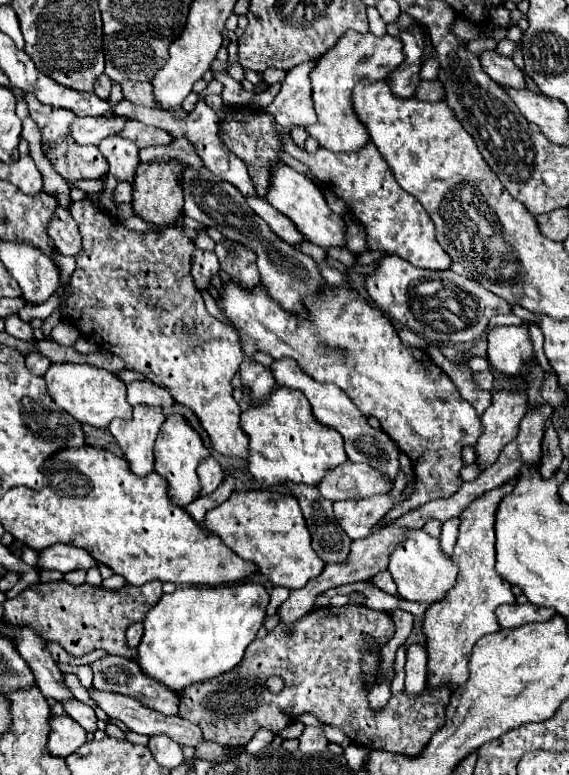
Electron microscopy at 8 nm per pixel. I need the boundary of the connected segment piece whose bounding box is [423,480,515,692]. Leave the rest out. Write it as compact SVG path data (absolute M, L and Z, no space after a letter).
M513 480L495 488L475 500L467 510L461 512L459 524L459 540L451 560L457 564L459 574L443 600L435 602L425 610L423 616L423 636L425 636L425 652L427 652L427 688L449 688L455 692L461 684L467 682L467 662L473 644L485 636L499 632L499 624L495 620L495 608L499 604L513 604L515 596L511 592L511 584L495 572L495 510L499 500L513 490Z

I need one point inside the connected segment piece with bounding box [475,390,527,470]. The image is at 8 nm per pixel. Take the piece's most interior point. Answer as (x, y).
(500, 421)

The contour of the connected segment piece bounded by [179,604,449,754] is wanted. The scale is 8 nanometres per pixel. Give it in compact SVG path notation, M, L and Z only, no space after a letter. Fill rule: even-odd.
M363 604L315 608L291 628L291 634L279 624L263 640L253 640L241 664L231 672L185 688L185 692L179 694L179 716L197 724L207 742L243 748L259 728L277 734L307 712L323 724L337 726L351 742L369 750L417 754L425 748L433 732L441 728L441 722L445 722L449 692L445 692L445 688L441 692L425 692L417 696L417 700L409 700L401 694L393 696L377 714L369 708L359 670L361 648L365 642L385 644L393 638L393 632L395 624L389 612L373 610ZM269 676L281 676L285 680L285 688L279 694L267 690L265 680Z

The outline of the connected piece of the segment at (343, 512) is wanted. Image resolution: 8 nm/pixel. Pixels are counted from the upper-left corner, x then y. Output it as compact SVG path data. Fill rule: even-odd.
M415 474L411 478L411 482L405 486L405 490L401 492L401 496L385 494L385 496L373 496L373 498L363 498L363 500L335 502L333 504L335 518L351 540L365 538L365 536L369 536L371 526L377 524L389 510L393 510L395 506L409 500L411 492L415 492Z

